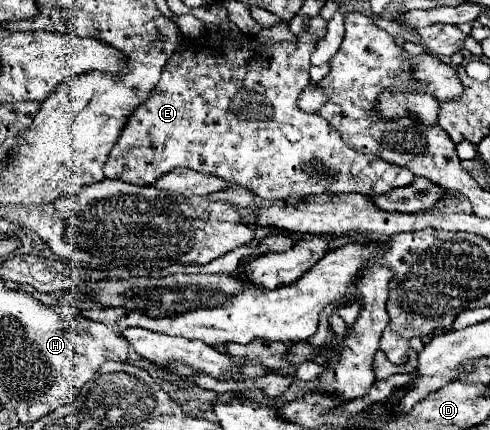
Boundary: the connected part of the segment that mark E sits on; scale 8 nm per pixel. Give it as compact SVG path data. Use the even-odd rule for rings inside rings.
M315 16L315 18L311 20L307 32L299 36L299 42L297 42L297 44L281 42L281 44L277 44L277 46L263 48L261 44L253 42L253 38L243 36L241 42L233 42L233 40L225 38L223 34L217 34L217 36L207 36L207 34L203 34L203 36L199 36L199 38L195 38L195 40L183 40L183 48L177 50L177 52L169 58L169 62L167 62L167 66L165 66L165 70L163 70L163 76L161 76L159 84L155 86L155 94L151 94L151 96L129 116L129 120L127 120L127 124L125 124L125 128L123 128L123 134L119 136L115 148L113 148L111 154L109 154L109 160L105 162L105 168L103 168L103 170L105 170L105 176L107 176L107 178L117 178L117 180L123 180L123 182L135 184L135 186L149 186L149 184L153 184L159 176L167 174L169 170L173 170L173 168L177 168L177 166L185 166L185 168L191 168L191 170L197 170L197 172L203 172L203 174L219 176L219 178L227 180L227 184L229 184L231 188L243 186L243 188L251 190L251 194L255 194L255 196L259 196L259 198L263 198L263 200L267 200L267 202L287 200L289 196L321 196L321 194L325 194L325 196L335 196L335 194L351 194L351 192L357 192L357 194L363 194L363 196L367 196L367 192L371 192L373 196L379 196L379 194L385 194L385 192L389 192L389 190L393 190L393 188L411 184L411 180L413 180L415 176L413 176L409 170L405 170L405 168L401 168L401 166L395 166L395 164L389 164L389 162L381 160L379 156L361 154L361 152L349 148L349 146L341 140L339 132L327 124L327 120L323 120L323 118L317 116L317 114L307 114L307 112L303 112L303 110L297 106L301 92L311 84L311 78L309 78L309 66L311 66L311 62L309 62L309 58L311 58L311 54L313 54L313 50L315 50L317 40L323 38L325 32L327 32L327 22L325 22L321 16Z

